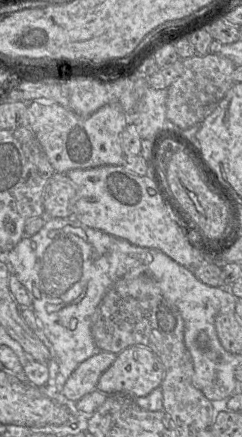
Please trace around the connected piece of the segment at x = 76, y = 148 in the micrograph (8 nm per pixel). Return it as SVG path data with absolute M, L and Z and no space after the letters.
M54 101L32 102L27 109L28 128L55 172L66 174L75 169L122 165L122 132L129 122L119 104L104 105L87 118L80 118Z

